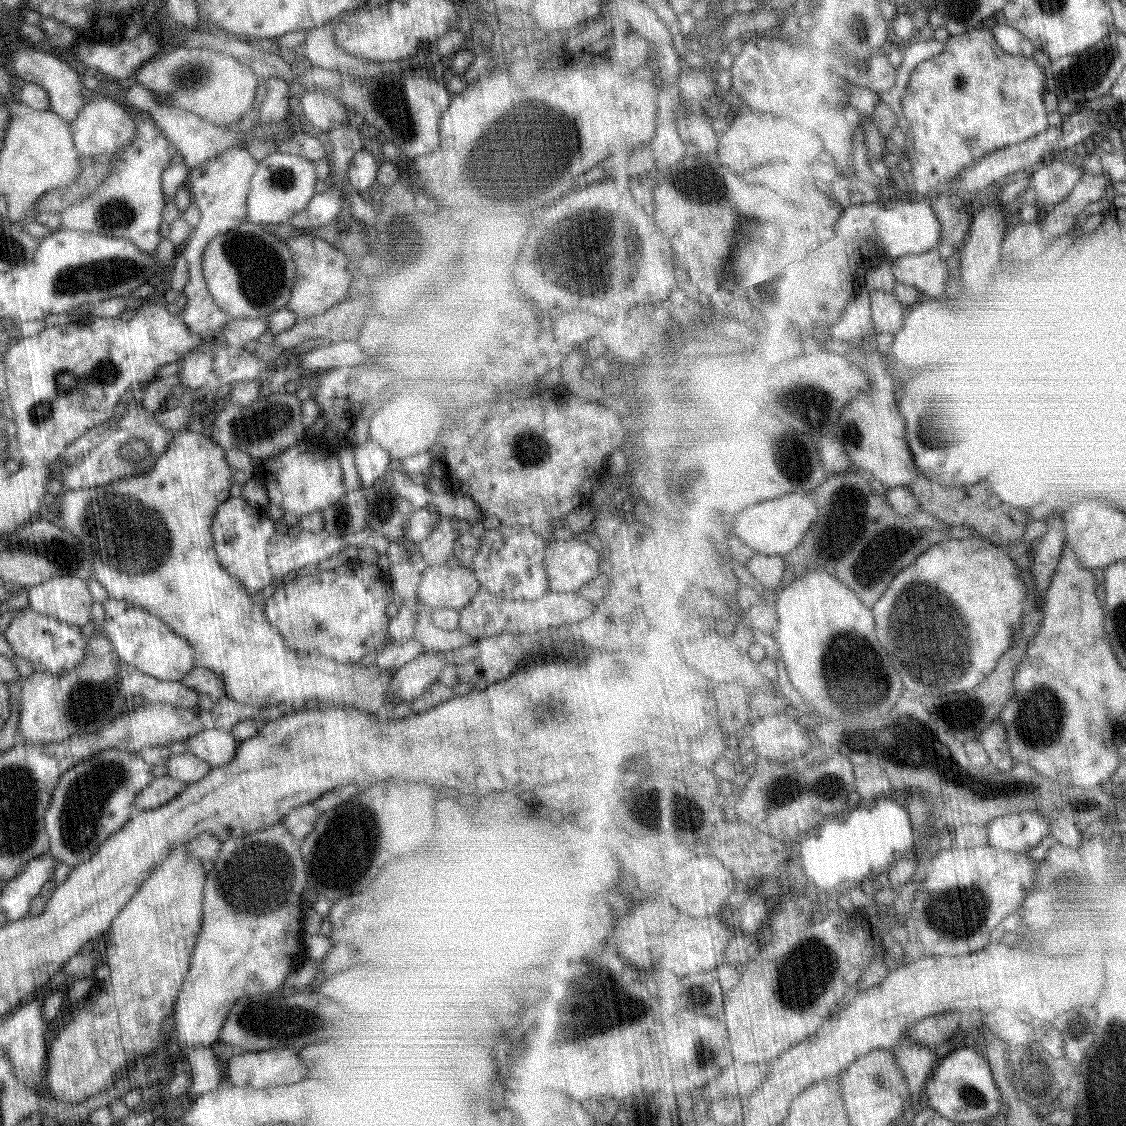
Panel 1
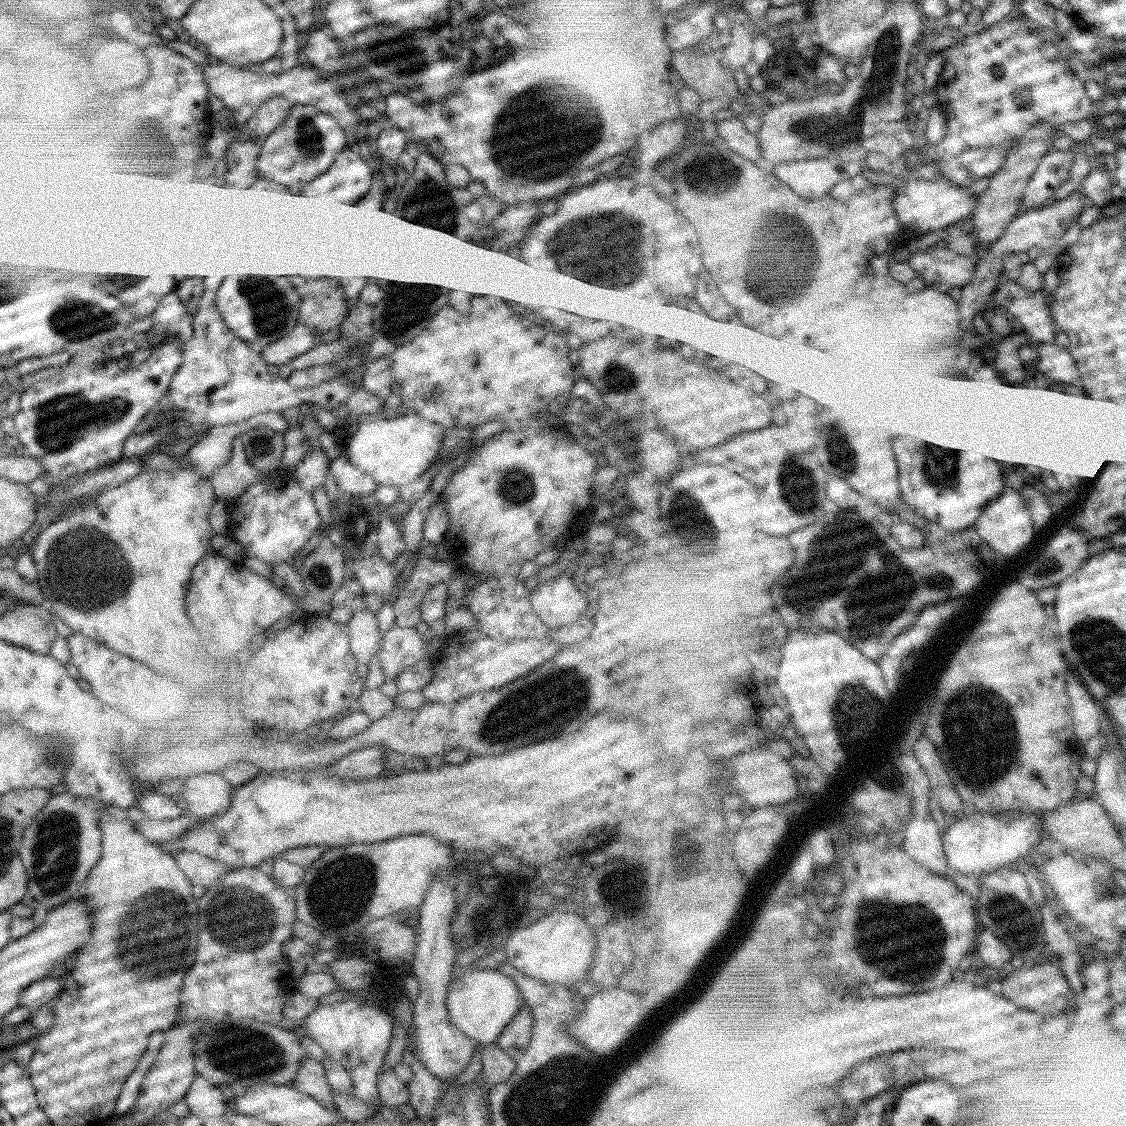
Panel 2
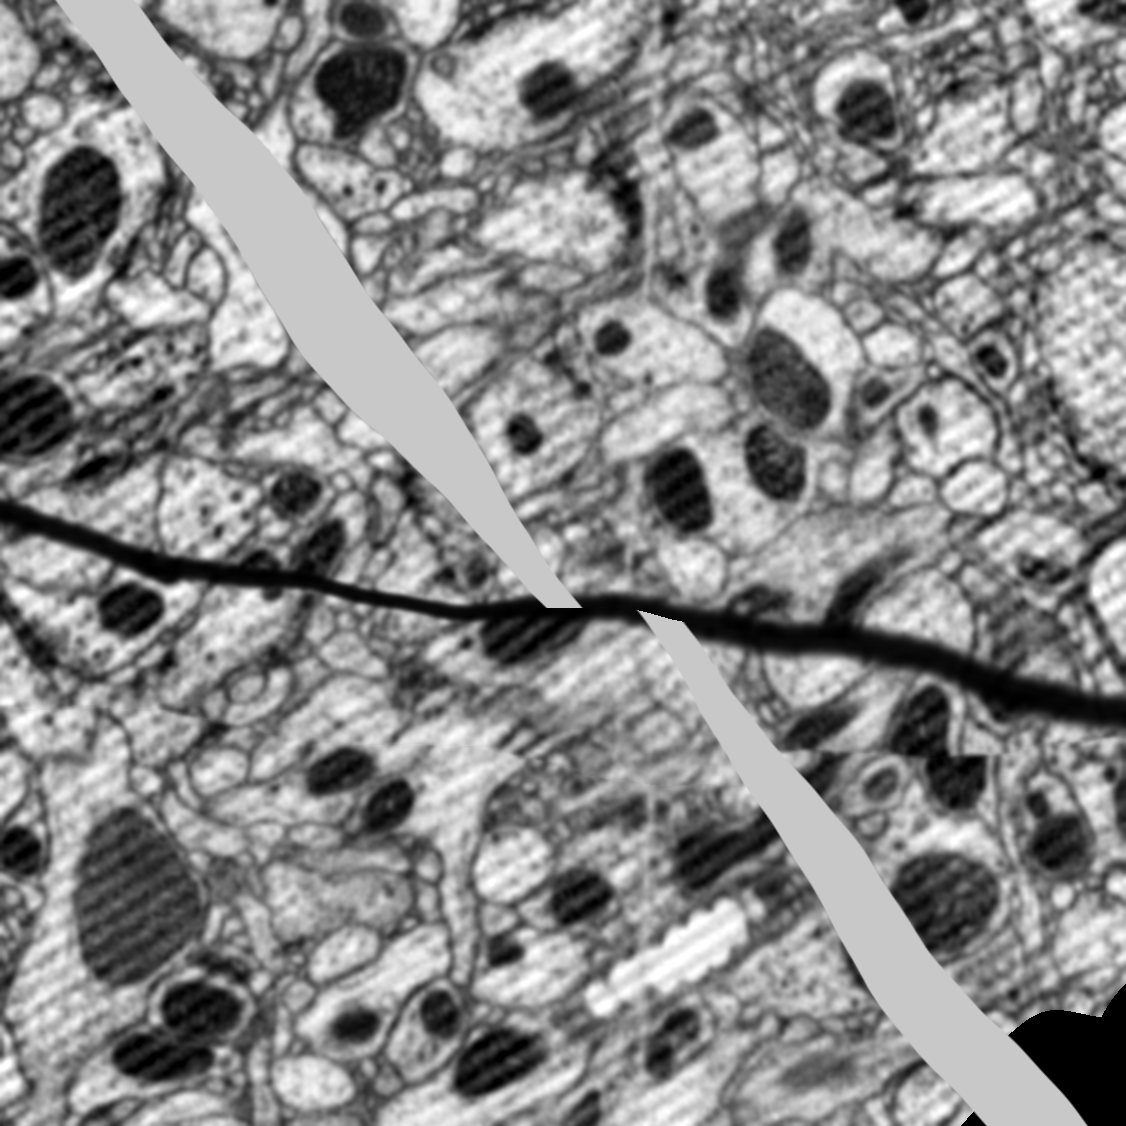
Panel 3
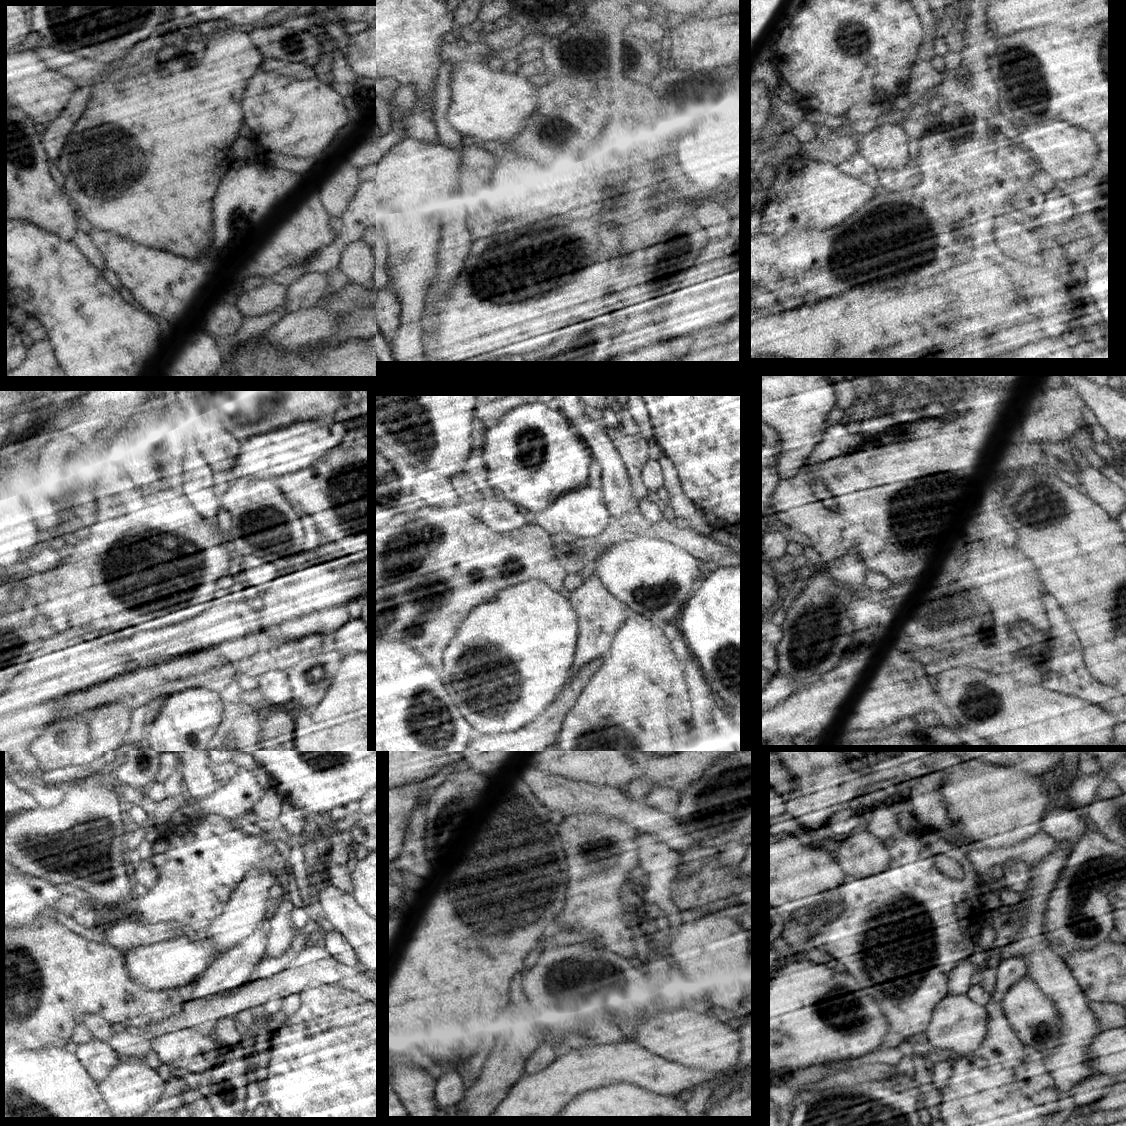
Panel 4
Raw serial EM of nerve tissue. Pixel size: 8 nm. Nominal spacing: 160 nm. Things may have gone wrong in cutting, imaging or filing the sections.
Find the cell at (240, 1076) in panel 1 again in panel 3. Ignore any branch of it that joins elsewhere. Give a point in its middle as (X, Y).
(307, 1083)

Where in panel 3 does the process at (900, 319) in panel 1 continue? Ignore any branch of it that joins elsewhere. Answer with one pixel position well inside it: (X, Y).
(865, 316)

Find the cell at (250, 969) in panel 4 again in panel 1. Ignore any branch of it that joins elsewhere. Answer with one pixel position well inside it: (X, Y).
(1051, 185)

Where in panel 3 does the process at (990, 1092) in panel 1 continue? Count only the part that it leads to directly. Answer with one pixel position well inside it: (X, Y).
(930, 1096)

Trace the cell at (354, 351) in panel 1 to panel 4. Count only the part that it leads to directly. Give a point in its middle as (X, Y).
(999, 1093)

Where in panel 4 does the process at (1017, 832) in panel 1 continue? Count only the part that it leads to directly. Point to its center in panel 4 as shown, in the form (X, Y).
(284, 452)

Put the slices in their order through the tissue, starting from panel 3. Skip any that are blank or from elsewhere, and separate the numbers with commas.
3, 4, 2, 1

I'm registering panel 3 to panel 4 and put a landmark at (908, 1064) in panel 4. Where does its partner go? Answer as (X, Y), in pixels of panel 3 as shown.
(88, 340)

